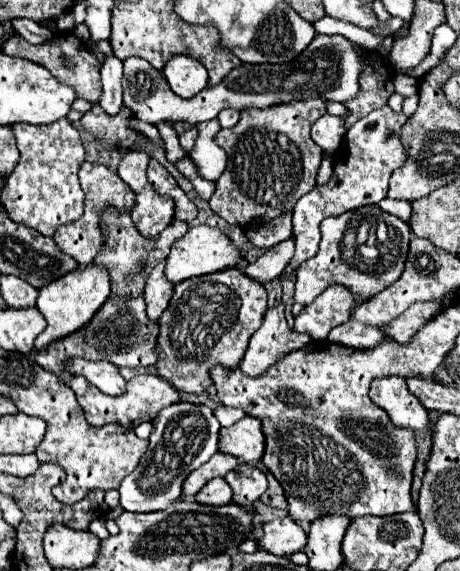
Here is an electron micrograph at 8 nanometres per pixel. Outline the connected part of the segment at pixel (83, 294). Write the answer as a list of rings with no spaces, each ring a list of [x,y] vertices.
[[[91,264],[83,270],[77,270],[77,272],[69,272],[63,278],[41,288],[39,298],[37,298],[37,310],[45,316],[47,328],[37,336],[35,352],[45,350],[51,342],[61,340],[61,338],[77,332],[85,324],[89,324],[89,320],[97,314],[97,308],[101,308],[101,304],[107,302],[109,294],[111,294],[109,274],[105,272],[105,268],[99,268],[95,264]]]

